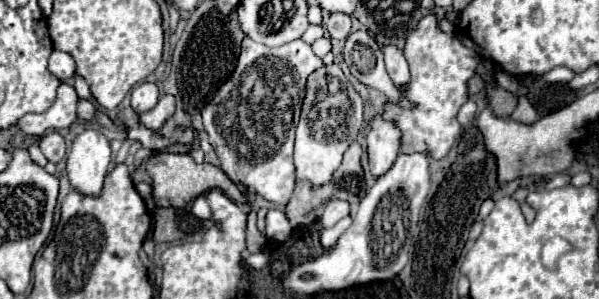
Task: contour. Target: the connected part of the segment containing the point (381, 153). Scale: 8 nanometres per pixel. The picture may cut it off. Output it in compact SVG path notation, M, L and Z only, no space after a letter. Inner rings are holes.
M376 113L368 133L370 171L374 177L380 177L392 167L396 155L400 153L398 149L400 139L402 139L402 133L398 133L398 127L390 125L390 121L382 117L382 113Z

